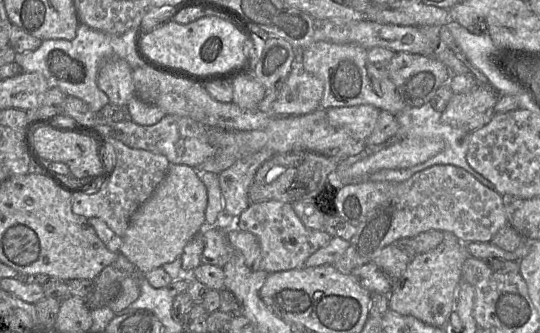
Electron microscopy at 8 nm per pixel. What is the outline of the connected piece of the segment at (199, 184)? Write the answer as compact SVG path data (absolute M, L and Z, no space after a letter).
M170 164L151 197L130 218L120 254L143 274L173 262L182 255L187 243L205 228L207 203L207 189L200 173L187 165Z

